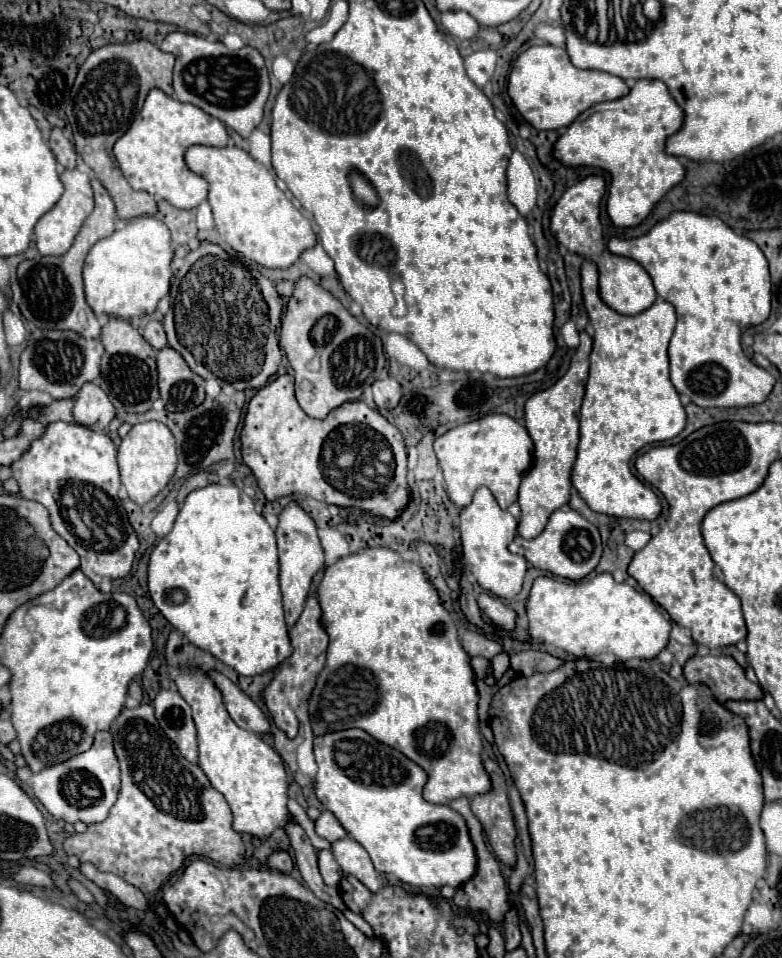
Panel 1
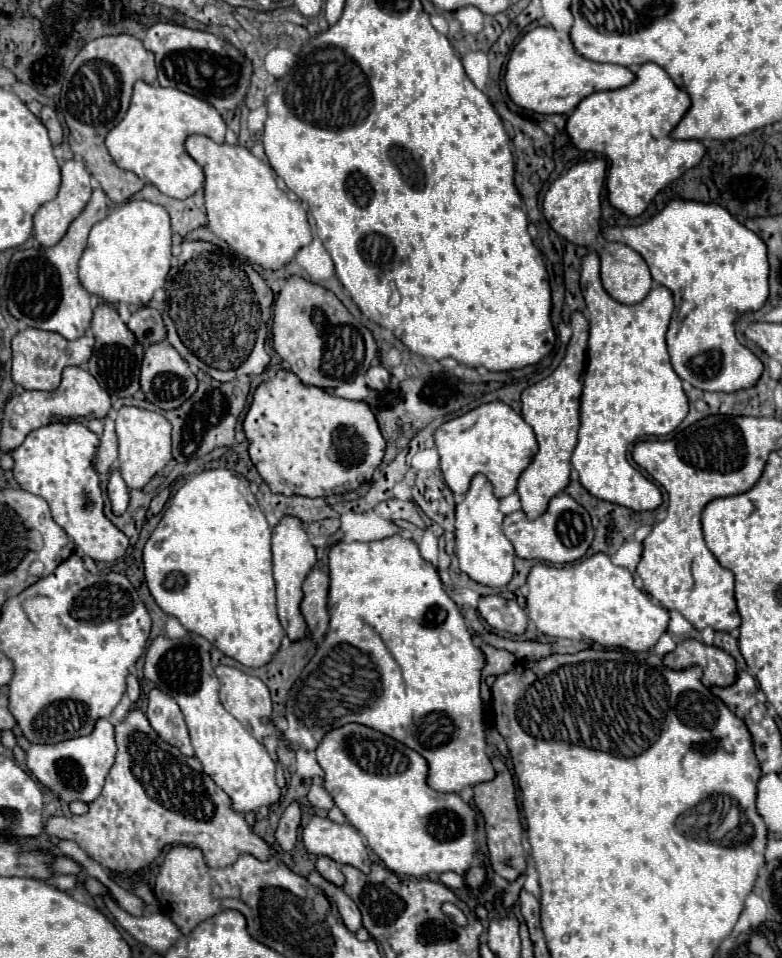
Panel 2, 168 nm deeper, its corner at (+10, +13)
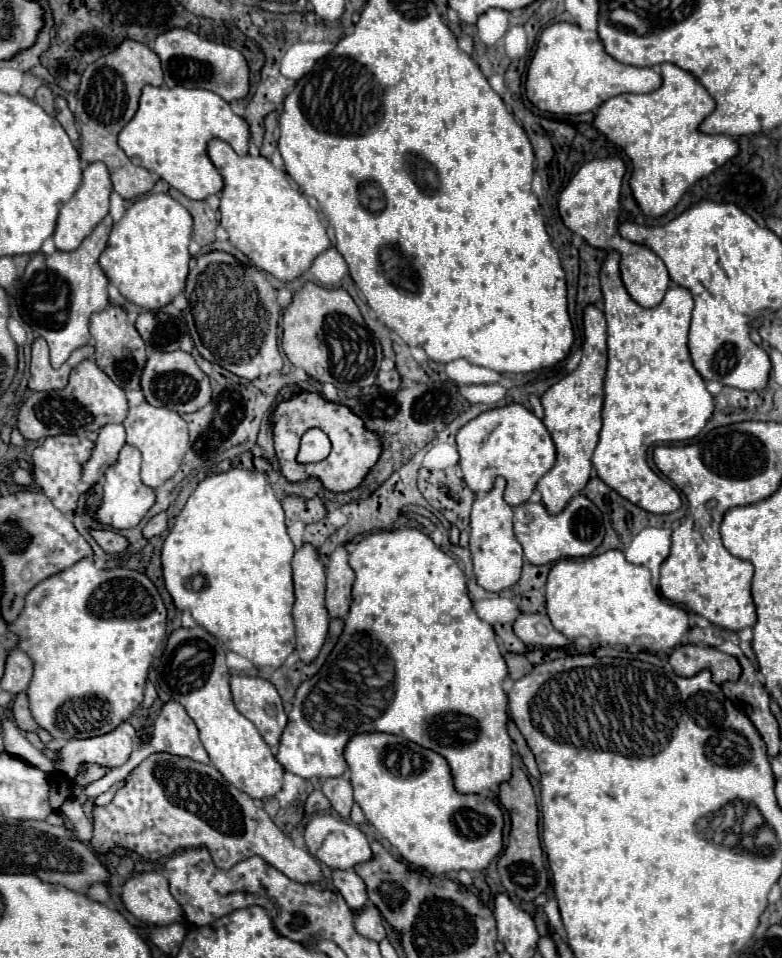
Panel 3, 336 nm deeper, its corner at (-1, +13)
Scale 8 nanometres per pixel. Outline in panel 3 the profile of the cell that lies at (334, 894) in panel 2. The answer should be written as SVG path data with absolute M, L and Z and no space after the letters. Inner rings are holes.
M369 902L367 906L363 906L361 910L351 910L353 912L353 924L355 924L355 930L369 938L369 940L383 940L385 938L385 928L381 924L381 914L379 910Z

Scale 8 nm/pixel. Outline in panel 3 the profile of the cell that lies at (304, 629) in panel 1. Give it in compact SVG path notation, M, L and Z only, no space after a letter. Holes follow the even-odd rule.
M345 546L337 548L327 566L327 596L325 608L331 618L345 618L351 604L351 584L355 580L353 570L347 564L349 552Z

